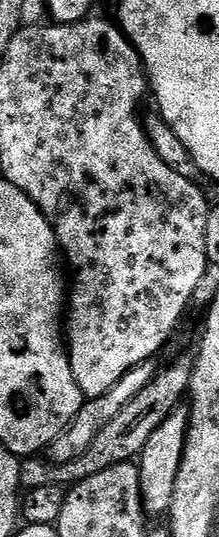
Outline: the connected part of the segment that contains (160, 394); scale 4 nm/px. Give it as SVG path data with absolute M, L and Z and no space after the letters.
M188 355L179 358L175 364L164 368L154 380L140 390L134 398L117 414L100 434L92 442L86 453L80 458L68 461L66 465L54 465L40 458L30 458L25 461L22 470L21 487L23 489L36 486L73 486L79 484L84 478L92 478L104 470L108 470L117 464L128 464L137 461L138 456L144 450L144 442L148 437L172 414L172 410L179 407L187 399L190 391L190 379L194 373L194 361Z

